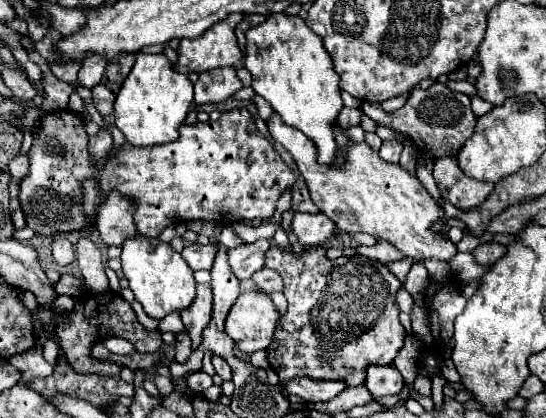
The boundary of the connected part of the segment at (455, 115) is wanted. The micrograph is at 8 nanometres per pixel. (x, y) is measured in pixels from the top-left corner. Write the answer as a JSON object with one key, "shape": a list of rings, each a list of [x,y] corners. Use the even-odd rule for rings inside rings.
{"shape":[[[435,83],[429,89],[415,89],[409,95],[407,103],[395,113],[385,113],[380,103],[368,101],[363,103],[364,113],[373,121],[407,135],[409,139],[413,139],[413,143],[421,151],[431,153],[431,157],[435,157],[435,159],[439,159],[443,155],[457,155],[459,149],[463,147],[465,139],[469,139],[473,135],[473,127],[475,127],[475,119],[477,119],[471,111],[471,99],[463,93],[453,93],[443,83]]]}

